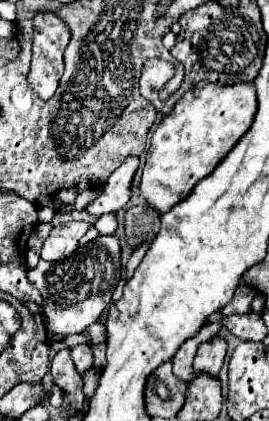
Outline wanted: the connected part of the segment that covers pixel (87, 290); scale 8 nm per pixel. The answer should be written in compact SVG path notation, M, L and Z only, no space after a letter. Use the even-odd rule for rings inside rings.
M96 237L94 241L82 245L70 257L64 257L56 263L48 263L40 259L40 263L28 271L28 279L42 295L42 315L44 327L48 333L48 343L58 337L68 337L74 333L82 333L86 327L96 323L100 315L108 309L112 291L122 275L120 269L120 245L118 239Z

